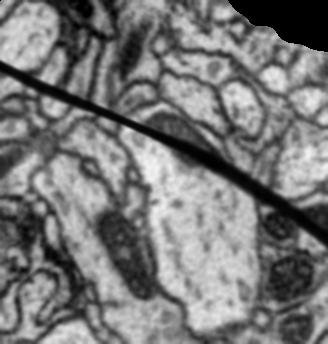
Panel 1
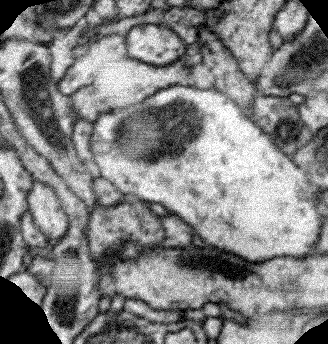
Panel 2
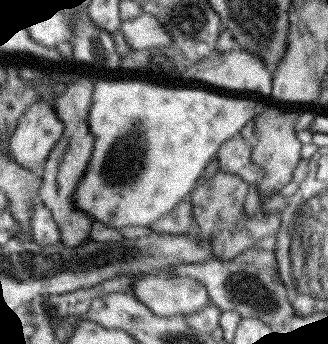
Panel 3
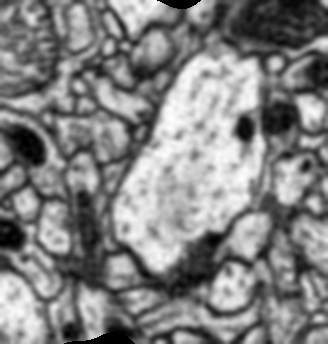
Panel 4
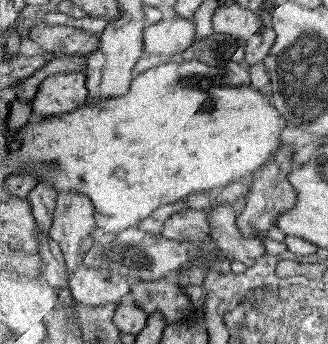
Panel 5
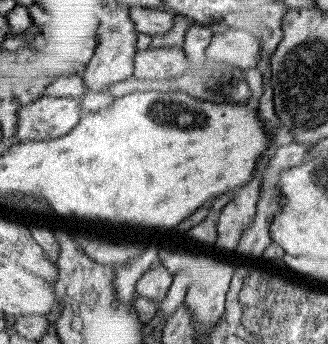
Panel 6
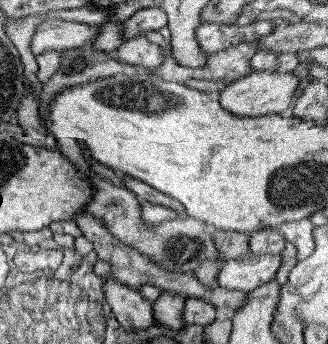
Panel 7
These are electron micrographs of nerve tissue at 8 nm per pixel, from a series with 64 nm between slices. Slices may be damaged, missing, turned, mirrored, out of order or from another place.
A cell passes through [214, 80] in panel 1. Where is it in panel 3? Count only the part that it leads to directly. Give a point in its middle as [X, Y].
[45, 232]

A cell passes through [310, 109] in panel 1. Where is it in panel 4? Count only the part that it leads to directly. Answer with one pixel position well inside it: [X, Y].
[319, 283]

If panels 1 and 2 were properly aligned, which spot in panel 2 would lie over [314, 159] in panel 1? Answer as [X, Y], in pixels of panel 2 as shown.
[243, 27]

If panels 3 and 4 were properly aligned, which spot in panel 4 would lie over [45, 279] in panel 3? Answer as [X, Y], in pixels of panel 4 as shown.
[99, 322]

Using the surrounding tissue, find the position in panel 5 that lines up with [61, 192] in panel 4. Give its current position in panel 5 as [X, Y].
[136, 284]

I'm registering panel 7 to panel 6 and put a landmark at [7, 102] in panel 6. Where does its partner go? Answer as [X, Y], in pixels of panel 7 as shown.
[302, 76]

